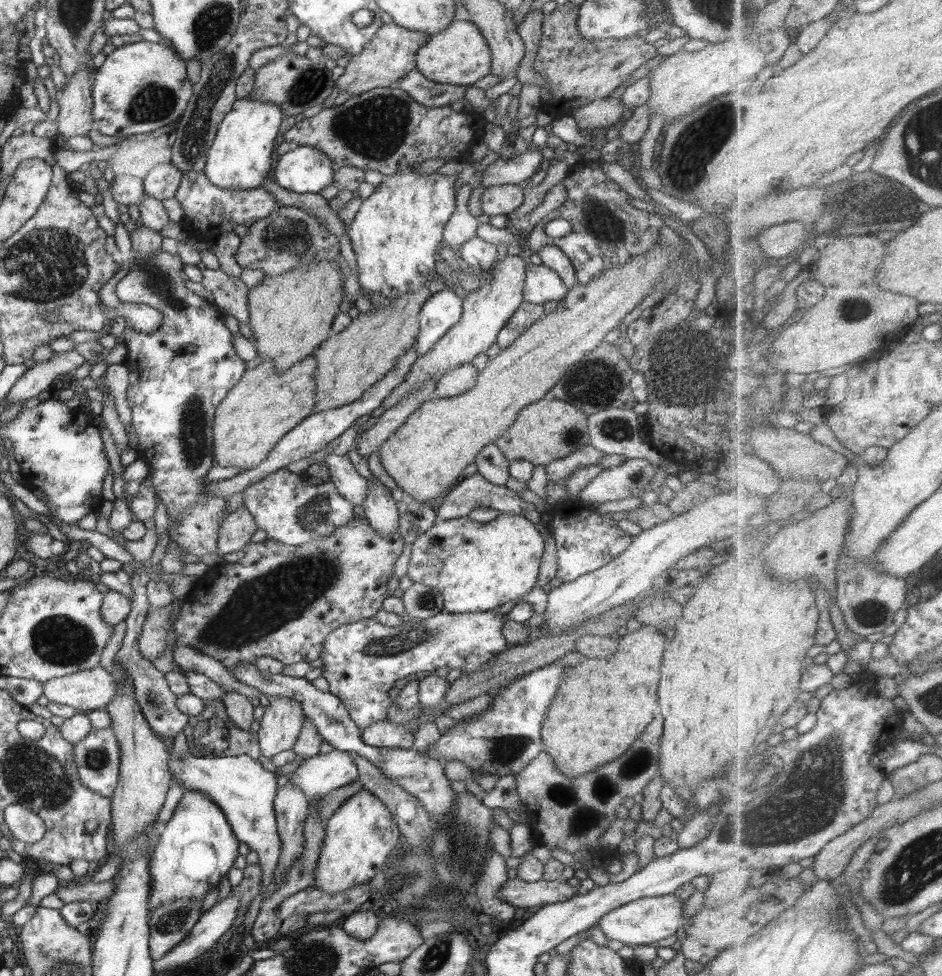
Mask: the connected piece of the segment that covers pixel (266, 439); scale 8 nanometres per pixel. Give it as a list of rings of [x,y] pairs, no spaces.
[[[310,355],[282,374],[274,368],[274,362],[263,360],[256,368],[248,369],[218,404],[212,422],[212,453],[216,464],[244,470],[258,466],[287,432],[314,413],[316,358]]]

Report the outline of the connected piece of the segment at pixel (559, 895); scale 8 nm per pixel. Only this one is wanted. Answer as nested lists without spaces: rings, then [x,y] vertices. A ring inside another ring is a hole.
[[[516,877],[498,887],[496,898],[512,904],[521,912],[543,907],[546,903],[566,901],[582,892],[582,888],[576,889],[566,880],[550,881],[543,878],[538,882],[526,882]]]

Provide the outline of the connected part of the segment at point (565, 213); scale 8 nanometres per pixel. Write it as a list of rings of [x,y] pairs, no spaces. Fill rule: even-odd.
[[[582,158],[571,166],[564,177],[568,194],[566,201],[540,220],[527,240],[532,254],[538,254],[540,247],[546,243],[554,243],[554,246],[562,249],[570,258],[576,280],[581,285],[586,285],[604,269],[626,263],[632,255],[646,253],[659,240],[659,229],[665,224],[658,214],[634,207],[630,203],[629,194],[614,180],[607,178],[602,165],[601,160]],[[556,219],[567,220],[572,225],[572,232],[567,236],[548,237],[545,234],[545,225]]]

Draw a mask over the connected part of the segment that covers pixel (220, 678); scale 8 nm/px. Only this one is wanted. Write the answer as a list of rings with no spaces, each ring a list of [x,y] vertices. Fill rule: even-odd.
[[[178,645],[174,649],[173,658],[174,662],[176,662],[176,667],[184,671],[205,674],[210,680],[221,686],[225,692],[242,694],[249,699],[260,697],[261,693],[259,691],[234,678],[234,675],[218,659],[200,653],[200,651],[196,651],[192,647]]]

